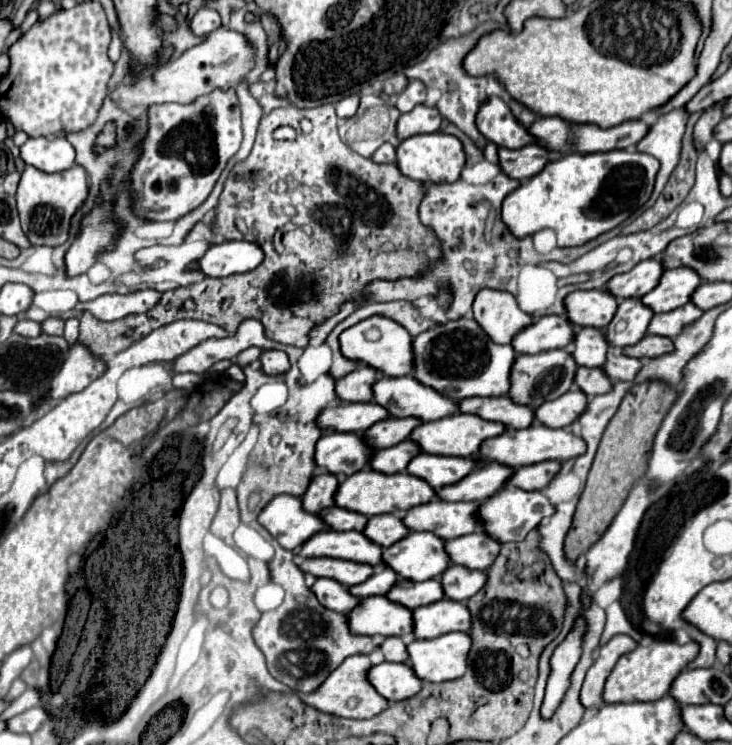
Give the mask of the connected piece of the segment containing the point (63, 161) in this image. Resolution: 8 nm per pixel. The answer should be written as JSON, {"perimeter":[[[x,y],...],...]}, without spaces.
{"perimeter":[[[63,136],[53,138],[29,138],[21,146],[21,158],[25,164],[35,166],[43,172],[61,172],[75,164],[75,148]]]}

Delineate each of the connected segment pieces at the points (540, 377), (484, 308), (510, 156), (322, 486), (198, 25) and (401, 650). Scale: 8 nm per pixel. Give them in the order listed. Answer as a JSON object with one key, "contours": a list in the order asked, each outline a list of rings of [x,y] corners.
{"contours":[[[[547,350],[547,352],[533,354],[533,356],[521,354],[517,356],[517,362],[513,366],[513,386],[509,390],[509,396],[515,402],[537,408],[569,392],[573,386],[575,372],[577,372],[577,362],[569,350]]],[[[481,290],[481,294],[477,294],[475,304],[473,304],[473,316],[479,322],[479,326],[489,334],[489,338],[497,344],[509,344],[517,332],[521,332],[533,322],[533,316],[523,312],[517,306],[515,296],[501,290]]],[[[529,144],[519,150],[499,148],[499,166],[505,174],[517,180],[527,180],[539,174],[551,160],[551,152],[539,144]]],[[[321,474],[313,476],[307,492],[303,494],[303,508],[311,514],[319,514],[325,508],[331,508],[335,504],[333,496],[337,492],[339,480],[335,474]]],[[[199,8],[197,14],[191,20],[191,30],[197,36],[207,36],[209,32],[217,30],[219,26],[221,26],[219,12],[217,10],[211,10],[211,8]]],[[[399,636],[385,638],[385,642],[379,648],[385,654],[385,660],[389,660],[389,662],[407,662],[409,660],[409,652],[407,652],[407,646],[405,646],[405,640],[399,638]]]]}

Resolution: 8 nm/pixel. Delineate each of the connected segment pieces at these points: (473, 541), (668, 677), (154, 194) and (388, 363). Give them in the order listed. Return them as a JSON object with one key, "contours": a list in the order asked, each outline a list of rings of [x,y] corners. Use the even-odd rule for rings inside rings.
{"contours":[[[[483,530],[449,540],[445,546],[449,546],[449,556],[455,564],[469,566],[473,570],[487,570],[501,550],[501,544]]],[[[649,638],[647,642],[637,645],[637,648],[625,656],[619,658],[615,668],[611,670],[603,700],[605,702],[651,702],[659,700],[669,694],[673,680],[677,674],[699,654],[699,644],[695,640],[687,644],[677,644],[675,640],[659,640]]],[[[217,88],[211,94],[199,96],[191,104],[175,104],[175,102],[171,102],[171,104],[153,104],[153,106],[149,106],[147,108],[147,134],[145,134],[145,138],[141,142],[141,154],[137,156],[137,160],[135,160],[133,168],[131,168],[131,174],[129,174],[129,178],[131,178],[129,196],[133,200],[133,214],[137,218],[141,218],[141,220],[151,220],[151,222],[165,222],[165,220],[179,220],[179,218],[183,218],[185,214],[189,214],[191,210],[195,210],[197,206],[201,206],[207,200],[207,196],[211,194],[213,186],[217,184],[223,168],[235,156],[239,146],[241,146],[241,110],[239,110],[239,100],[237,100],[237,94],[235,94],[235,88],[227,88],[227,90]]],[[[371,316],[367,320],[347,328],[339,336],[339,342],[341,342],[341,352],[347,358],[365,362],[385,376],[407,376],[413,372],[413,338],[401,324],[397,324],[389,318]]]]}

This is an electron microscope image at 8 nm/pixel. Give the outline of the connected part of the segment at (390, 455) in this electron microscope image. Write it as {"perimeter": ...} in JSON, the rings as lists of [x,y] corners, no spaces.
{"perimeter":[[[405,440],[397,446],[377,450],[377,454],[373,454],[373,458],[371,458],[371,468],[377,470],[377,472],[383,472],[383,474],[405,472],[411,458],[417,456],[419,452],[421,452],[421,448],[419,448],[417,442]]]}

